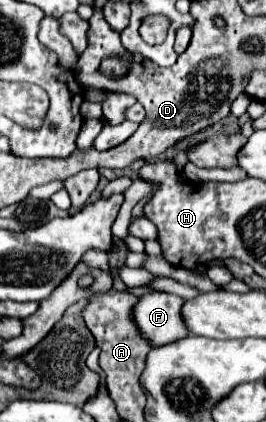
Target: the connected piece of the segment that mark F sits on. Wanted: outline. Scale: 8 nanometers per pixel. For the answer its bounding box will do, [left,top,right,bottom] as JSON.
[131,292,189,348]

